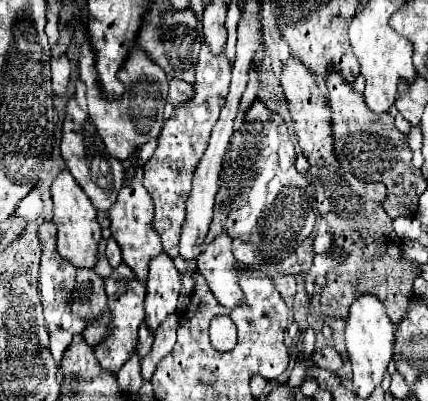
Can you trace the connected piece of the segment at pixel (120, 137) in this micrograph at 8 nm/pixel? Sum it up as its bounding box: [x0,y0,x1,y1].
[80,40,168,162]

